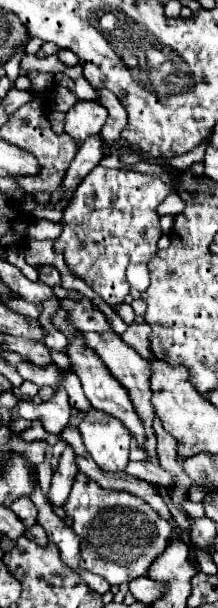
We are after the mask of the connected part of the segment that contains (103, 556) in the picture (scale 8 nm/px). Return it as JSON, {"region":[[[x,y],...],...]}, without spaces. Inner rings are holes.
{"region":[[[78,473],[74,479],[72,493],[62,509],[72,519],[72,529],[80,537],[80,567],[104,577],[110,585],[130,583],[148,575],[148,567],[164,553],[172,535],[172,525],[148,503],[124,491],[102,489],[84,473]]]}

